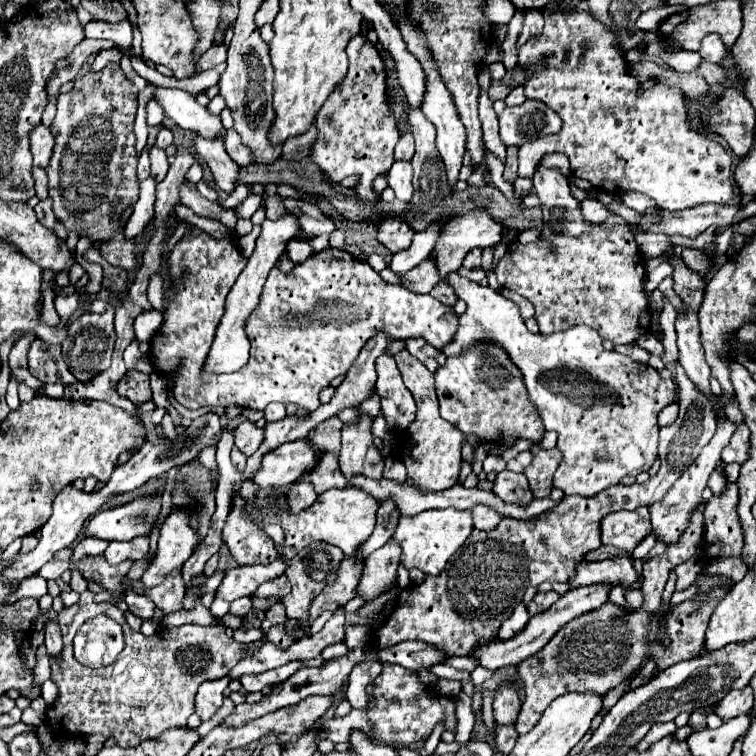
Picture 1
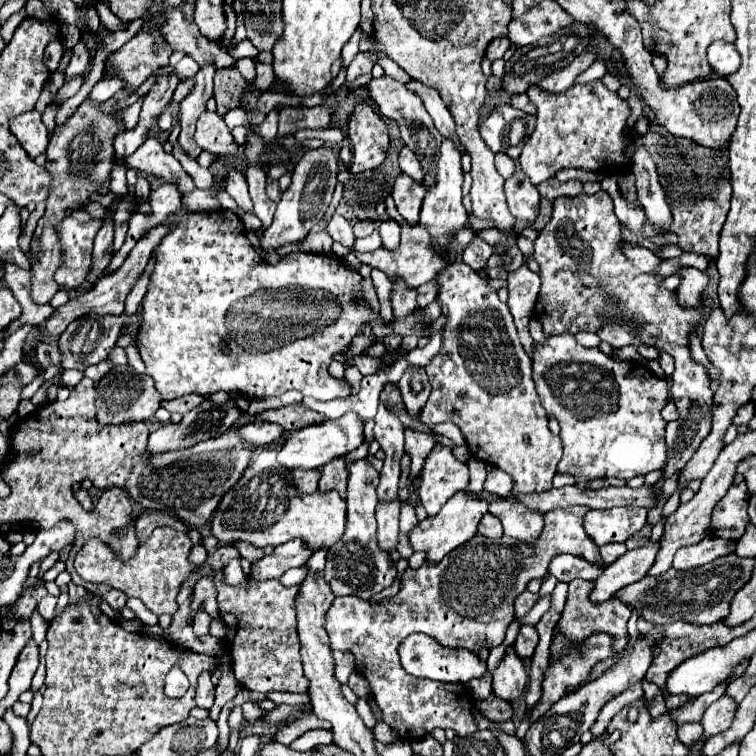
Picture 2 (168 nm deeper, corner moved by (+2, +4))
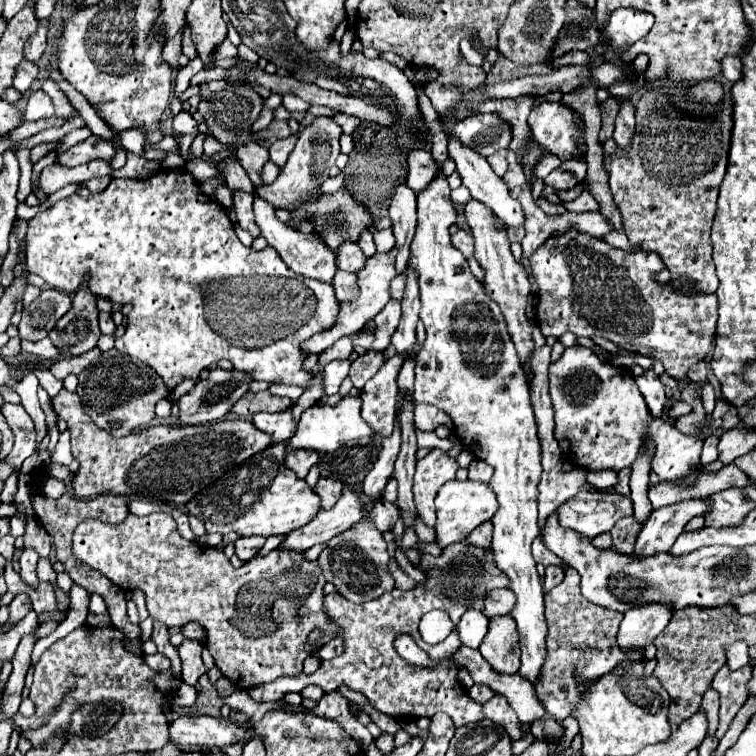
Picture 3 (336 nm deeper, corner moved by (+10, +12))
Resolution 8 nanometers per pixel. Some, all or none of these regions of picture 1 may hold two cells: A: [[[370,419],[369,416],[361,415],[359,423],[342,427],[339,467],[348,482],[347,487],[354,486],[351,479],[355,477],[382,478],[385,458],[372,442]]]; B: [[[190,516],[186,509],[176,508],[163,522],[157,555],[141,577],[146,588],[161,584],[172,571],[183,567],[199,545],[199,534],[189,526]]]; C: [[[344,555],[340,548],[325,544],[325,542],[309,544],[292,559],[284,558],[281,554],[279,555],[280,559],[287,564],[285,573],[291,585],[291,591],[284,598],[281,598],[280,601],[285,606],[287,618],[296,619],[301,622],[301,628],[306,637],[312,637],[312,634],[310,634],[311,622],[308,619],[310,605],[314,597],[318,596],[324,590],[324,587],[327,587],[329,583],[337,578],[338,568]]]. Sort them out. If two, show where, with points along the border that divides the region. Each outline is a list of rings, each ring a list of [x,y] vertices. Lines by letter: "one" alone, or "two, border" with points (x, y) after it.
A: one
B: one
C: one

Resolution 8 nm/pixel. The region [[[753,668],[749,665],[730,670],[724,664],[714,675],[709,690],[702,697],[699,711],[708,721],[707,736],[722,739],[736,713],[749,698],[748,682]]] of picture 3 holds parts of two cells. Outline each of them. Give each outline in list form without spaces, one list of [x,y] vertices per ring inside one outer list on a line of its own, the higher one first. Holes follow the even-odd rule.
[[[724,664],[714,675],[709,688],[719,695],[719,726],[715,738],[722,739],[736,713],[749,698],[748,682],[751,680],[753,668],[749,665],[730,670]]]
[[[709,688],[702,697],[699,711],[705,715],[705,719],[708,721],[707,736],[715,736],[719,726],[719,695]]]

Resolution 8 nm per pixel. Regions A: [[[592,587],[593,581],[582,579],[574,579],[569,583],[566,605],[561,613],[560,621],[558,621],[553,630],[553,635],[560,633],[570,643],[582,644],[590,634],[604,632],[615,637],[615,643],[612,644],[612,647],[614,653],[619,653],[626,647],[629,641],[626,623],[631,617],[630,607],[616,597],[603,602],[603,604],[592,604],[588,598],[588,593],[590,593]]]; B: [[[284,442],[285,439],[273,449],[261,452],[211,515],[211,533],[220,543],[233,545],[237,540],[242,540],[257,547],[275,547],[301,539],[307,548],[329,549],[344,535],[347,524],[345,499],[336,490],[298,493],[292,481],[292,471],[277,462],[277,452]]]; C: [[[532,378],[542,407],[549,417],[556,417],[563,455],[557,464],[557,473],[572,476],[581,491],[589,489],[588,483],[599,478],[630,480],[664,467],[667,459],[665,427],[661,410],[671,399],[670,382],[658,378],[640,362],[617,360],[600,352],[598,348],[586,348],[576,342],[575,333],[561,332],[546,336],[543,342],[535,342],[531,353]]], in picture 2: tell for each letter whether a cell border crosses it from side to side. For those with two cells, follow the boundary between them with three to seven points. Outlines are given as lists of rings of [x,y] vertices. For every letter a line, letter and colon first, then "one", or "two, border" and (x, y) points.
A: one
B: one
C: one

